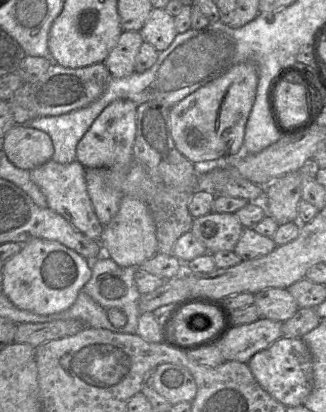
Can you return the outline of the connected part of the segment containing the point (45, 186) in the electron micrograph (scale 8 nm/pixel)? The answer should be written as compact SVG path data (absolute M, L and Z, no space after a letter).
M75 160L69 164L48 161L30 171L31 180L47 200L48 208L61 215L86 237L100 241L103 225L99 222L87 192L86 168Z

